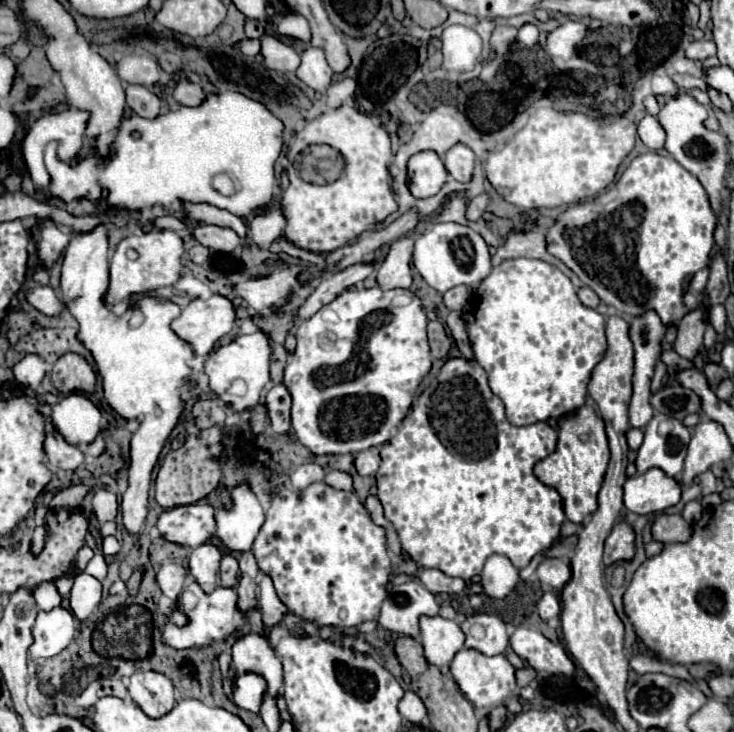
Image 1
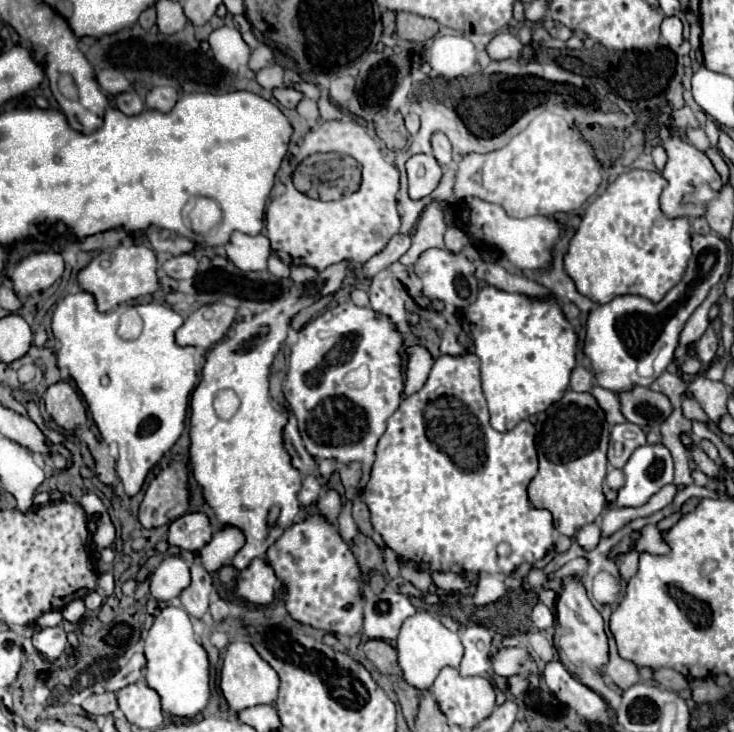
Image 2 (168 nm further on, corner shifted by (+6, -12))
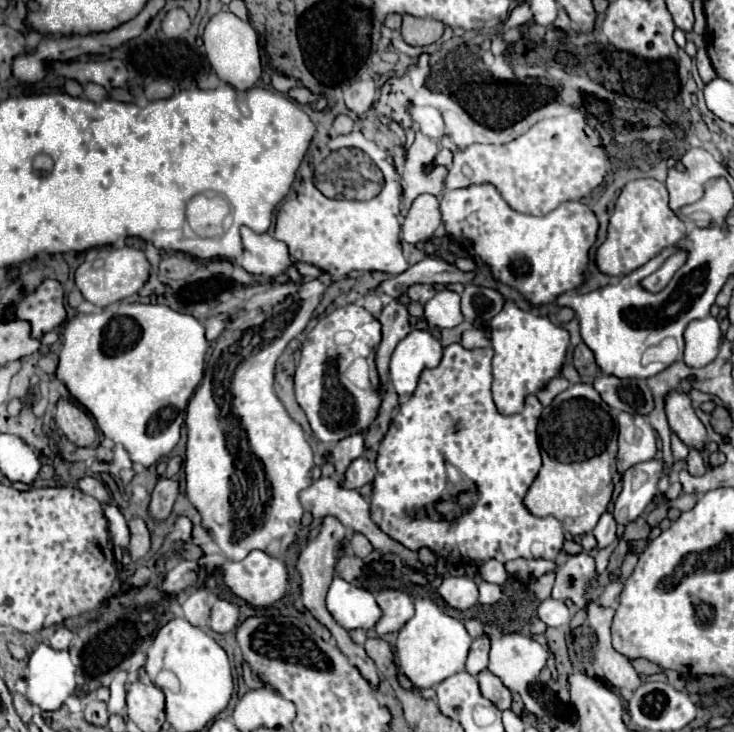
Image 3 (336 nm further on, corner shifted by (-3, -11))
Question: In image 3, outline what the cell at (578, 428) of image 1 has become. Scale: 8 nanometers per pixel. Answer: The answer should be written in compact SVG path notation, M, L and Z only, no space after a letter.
M570 385L542 411L538 439L544 463L526 493L526 509L536 517L554 515L574 537L590 533L600 515L608 509L614 493L618 451L618 425L614 409L606 405L592 385Z

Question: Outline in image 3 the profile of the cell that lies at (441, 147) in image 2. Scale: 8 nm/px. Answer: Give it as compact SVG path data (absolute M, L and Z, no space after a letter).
M412 107L410 113L412 113L414 121L418 123L418 127L424 135L428 135L436 141L440 141L446 135L442 115L434 107Z

